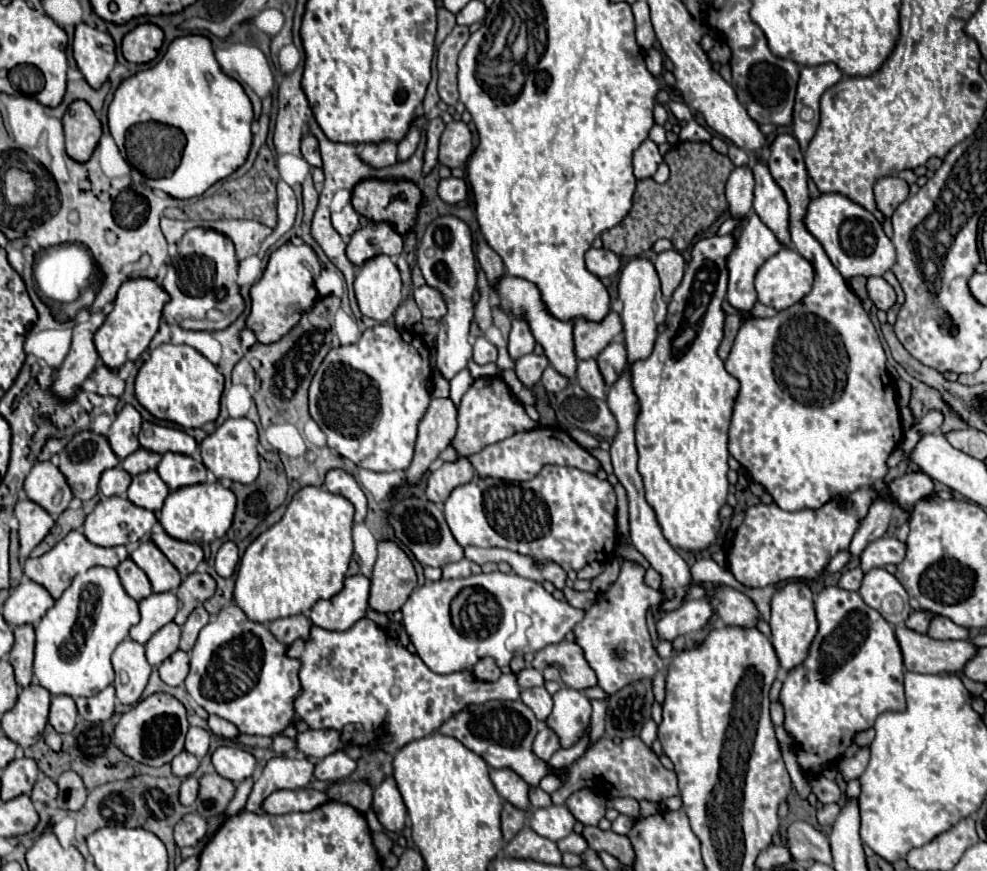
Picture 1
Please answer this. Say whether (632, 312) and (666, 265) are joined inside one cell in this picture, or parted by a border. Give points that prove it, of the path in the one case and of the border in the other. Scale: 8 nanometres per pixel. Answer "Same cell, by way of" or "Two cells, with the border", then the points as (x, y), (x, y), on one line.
Two cells, with the border (653, 259), (655, 269), (657, 270), (657, 275), (660, 279), (663, 299), (666, 302), (668, 302)

